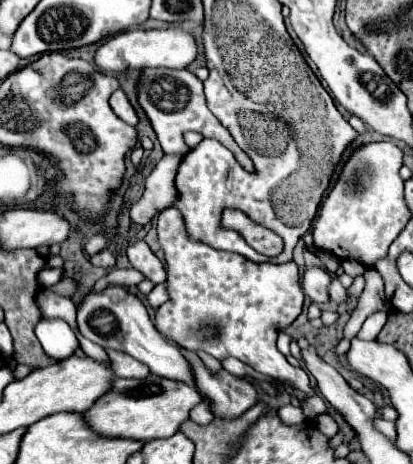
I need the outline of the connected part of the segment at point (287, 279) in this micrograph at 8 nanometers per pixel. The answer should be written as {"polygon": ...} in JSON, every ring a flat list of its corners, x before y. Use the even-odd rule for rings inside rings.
{"polygon":[[166,211,158,217,158,237,160,245,166,253,166,271,168,271,168,293,170,301,158,307,156,311,156,329,178,343,188,351,206,351,216,359,236,357,242,363,250,365,254,371,270,375,279,382,290,382,293,388,301,390,307,396,316,394,308,385,308,375,302,367,294,367,286,361,286,357,276,349,278,329,290,325,302,311,304,293,300,287,300,275,294,261,274,265,274,263,252,263,242,255,216,251,210,245,202,245,198,241,188,239,184,221,176,211]]}

